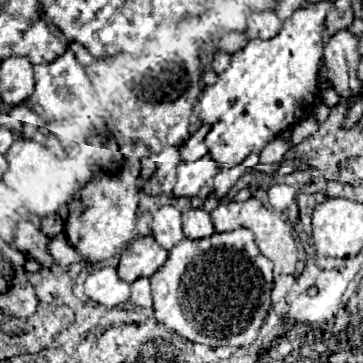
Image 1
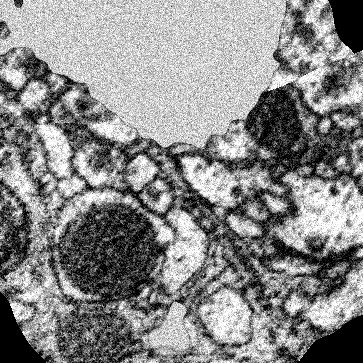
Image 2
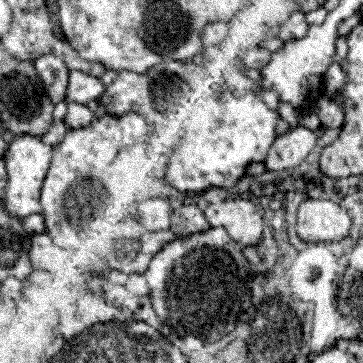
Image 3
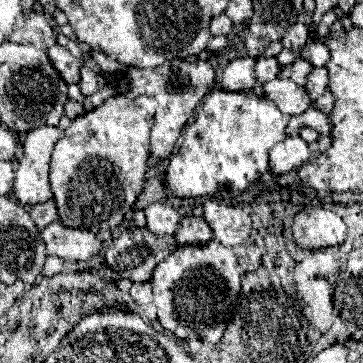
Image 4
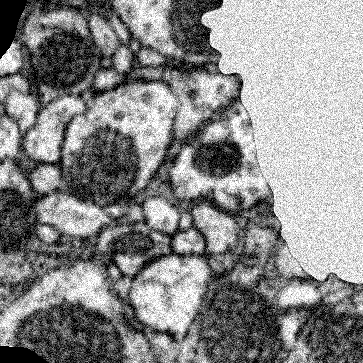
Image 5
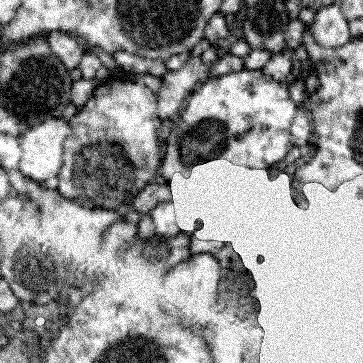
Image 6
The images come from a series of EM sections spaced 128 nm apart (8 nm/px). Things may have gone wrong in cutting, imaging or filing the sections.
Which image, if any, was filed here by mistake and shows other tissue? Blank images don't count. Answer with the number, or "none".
none

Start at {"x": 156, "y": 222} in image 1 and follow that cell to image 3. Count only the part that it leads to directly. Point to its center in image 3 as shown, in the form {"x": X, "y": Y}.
{"x": 156, "y": 214}

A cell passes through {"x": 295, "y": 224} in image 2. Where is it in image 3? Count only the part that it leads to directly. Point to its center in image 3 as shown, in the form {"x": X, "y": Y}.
{"x": 310, "y": 58}

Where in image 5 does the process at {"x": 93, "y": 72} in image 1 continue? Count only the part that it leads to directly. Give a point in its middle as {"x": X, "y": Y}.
{"x": 203, "y": 93}

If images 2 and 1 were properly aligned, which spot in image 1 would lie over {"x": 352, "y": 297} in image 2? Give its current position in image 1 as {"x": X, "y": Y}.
{"x": 353, "y": 104}

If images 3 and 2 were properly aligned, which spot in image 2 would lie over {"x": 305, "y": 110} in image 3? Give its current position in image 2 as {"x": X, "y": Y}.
{"x": 313, "y": 245}

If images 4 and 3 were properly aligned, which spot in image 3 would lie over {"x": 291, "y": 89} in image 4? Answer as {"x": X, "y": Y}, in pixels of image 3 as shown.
{"x": 296, "y": 82}

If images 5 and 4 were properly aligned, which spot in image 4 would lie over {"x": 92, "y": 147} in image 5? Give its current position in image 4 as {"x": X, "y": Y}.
{"x": 86, "y": 170}

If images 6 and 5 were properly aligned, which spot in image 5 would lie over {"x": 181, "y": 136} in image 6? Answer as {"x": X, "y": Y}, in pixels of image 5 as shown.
{"x": 199, "y": 143}

